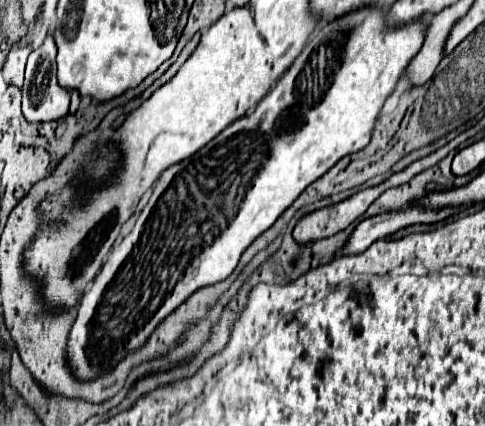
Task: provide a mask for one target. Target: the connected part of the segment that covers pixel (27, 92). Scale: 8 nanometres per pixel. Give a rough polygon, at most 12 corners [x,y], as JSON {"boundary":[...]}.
{"boundary":[[52,36],[28,58],[22,114],[52,122],[70,94],[56,80]]}

